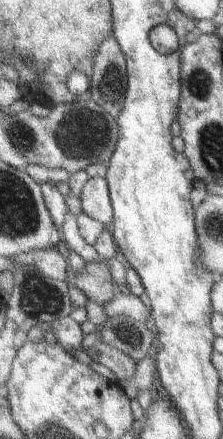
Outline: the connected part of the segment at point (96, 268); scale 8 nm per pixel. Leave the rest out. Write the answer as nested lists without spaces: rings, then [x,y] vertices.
[[[88,262],[82,271],[69,277],[69,281],[91,302],[100,305],[116,292],[116,284],[110,276],[106,262]]]

